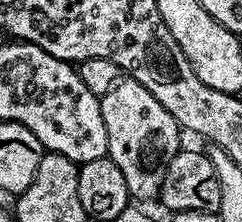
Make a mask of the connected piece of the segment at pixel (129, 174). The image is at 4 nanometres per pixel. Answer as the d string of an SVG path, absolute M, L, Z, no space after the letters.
M127 76L121 77L105 92L100 98L100 107L102 124L106 124L108 157L122 171L129 199L141 198L144 202L159 199L166 168L182 148L180 125L146 88L142 88L142 84Z

